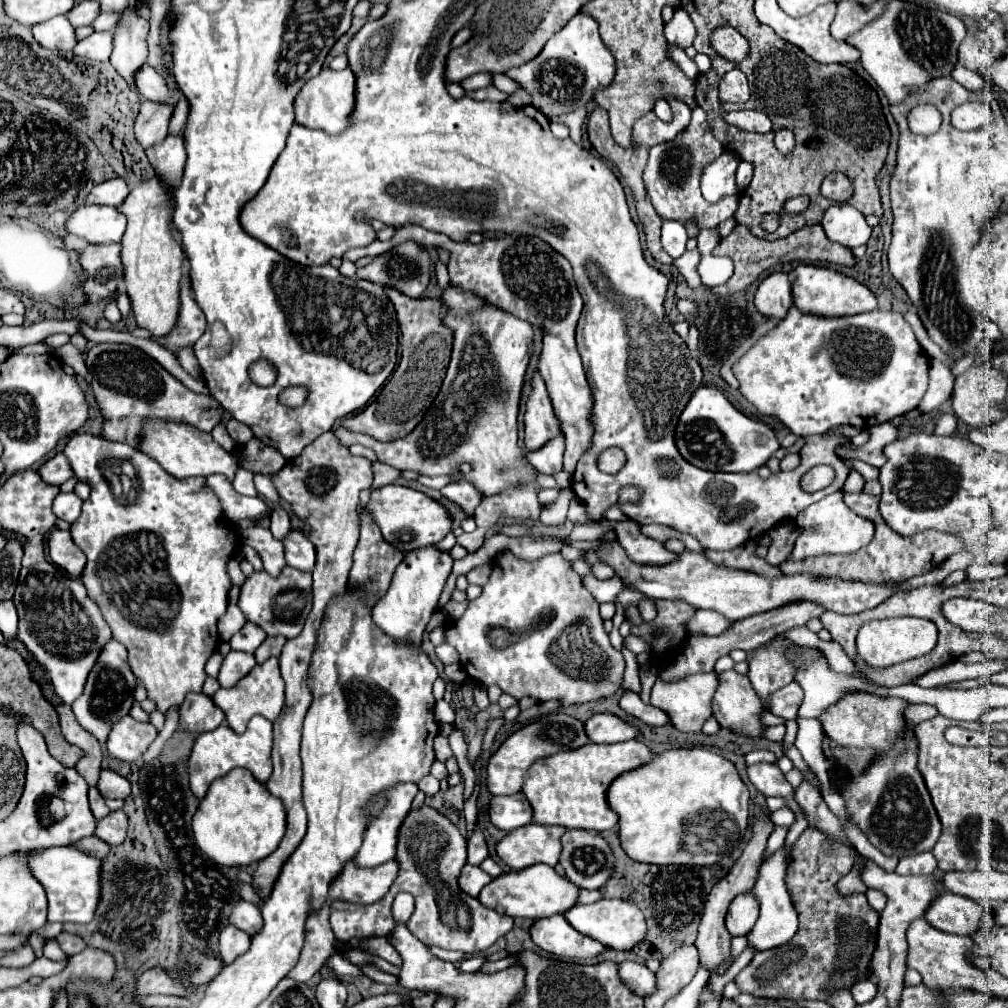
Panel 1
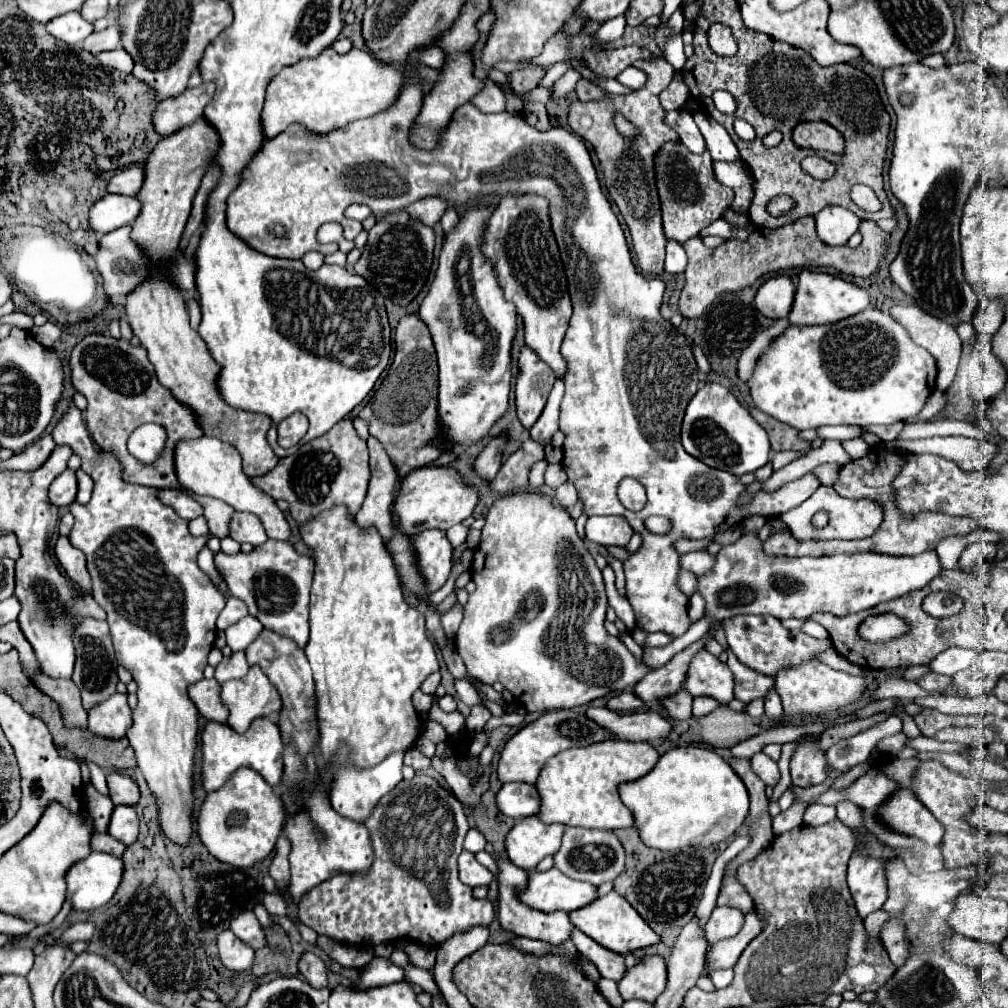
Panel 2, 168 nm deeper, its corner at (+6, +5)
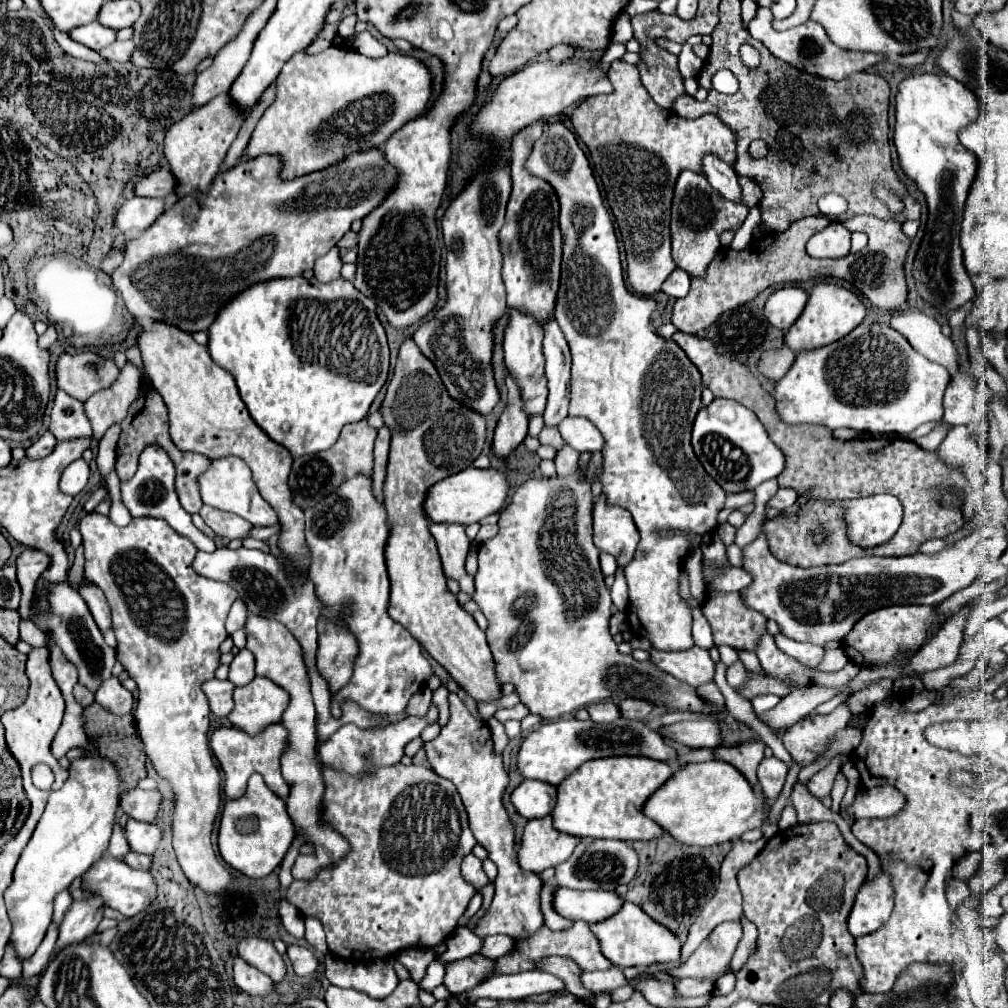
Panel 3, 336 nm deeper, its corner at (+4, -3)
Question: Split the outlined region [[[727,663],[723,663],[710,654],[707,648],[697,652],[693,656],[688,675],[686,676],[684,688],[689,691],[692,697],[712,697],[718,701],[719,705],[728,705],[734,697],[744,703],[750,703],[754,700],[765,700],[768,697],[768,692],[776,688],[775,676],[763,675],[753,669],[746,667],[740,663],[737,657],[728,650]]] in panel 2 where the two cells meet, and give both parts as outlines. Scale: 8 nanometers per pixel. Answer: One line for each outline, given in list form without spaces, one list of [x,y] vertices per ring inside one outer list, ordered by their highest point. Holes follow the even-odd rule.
[[[707,648],[693,656],[684,688],[692,697],[712,697],[719,705],[728,705],[734,699],[735,680],[727,663],[710,654]]]
[[[728,650],[727,664],[734,675],[734,695],[744,703],[754,700],[765,700],[768,692],[776,688],[775,676],[763,675],[740,663],[737,657]]]

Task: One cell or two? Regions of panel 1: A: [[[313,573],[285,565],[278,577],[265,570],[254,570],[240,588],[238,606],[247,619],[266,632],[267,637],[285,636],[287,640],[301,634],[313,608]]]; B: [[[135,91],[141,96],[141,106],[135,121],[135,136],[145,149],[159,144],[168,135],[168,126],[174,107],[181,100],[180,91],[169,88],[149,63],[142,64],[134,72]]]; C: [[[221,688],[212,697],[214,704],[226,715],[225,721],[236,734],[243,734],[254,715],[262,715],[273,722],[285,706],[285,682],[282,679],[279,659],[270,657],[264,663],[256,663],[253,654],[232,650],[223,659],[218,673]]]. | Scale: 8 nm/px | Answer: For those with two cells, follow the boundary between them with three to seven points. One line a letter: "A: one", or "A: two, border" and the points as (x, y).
A: one
B: two, border (142, 100), (147, 98), (169, 101), (174, 105)
C: two, border (256, 663), (231, 687), (221, 687)

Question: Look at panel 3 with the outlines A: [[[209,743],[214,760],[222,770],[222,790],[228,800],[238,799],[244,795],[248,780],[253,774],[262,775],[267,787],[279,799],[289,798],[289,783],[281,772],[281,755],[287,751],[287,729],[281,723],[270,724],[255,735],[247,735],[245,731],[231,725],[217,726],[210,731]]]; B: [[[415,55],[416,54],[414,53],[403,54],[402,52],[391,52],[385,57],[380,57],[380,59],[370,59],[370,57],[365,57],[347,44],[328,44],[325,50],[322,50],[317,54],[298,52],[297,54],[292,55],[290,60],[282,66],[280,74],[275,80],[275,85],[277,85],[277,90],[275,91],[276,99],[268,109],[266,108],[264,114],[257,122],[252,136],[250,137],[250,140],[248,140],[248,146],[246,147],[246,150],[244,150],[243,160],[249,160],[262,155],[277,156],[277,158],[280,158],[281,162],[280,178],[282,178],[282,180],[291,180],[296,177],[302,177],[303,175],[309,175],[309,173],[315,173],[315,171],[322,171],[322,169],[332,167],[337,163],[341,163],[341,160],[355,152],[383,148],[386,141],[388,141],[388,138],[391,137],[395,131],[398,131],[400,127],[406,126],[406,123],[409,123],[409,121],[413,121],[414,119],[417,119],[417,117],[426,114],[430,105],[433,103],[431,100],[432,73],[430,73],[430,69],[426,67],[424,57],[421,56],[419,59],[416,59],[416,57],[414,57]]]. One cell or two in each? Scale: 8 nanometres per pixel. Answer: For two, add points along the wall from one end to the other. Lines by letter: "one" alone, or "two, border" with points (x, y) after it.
A: one
B: one

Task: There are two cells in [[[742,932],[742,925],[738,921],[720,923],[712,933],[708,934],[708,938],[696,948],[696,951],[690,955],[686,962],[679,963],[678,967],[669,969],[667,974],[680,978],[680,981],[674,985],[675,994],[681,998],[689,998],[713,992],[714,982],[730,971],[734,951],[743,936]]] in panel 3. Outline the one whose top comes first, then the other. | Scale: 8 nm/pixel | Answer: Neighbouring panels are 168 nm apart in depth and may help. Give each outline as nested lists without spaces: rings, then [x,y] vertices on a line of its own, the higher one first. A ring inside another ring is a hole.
[[[738,921],[717,925],[688,960],[669,969],[667,974],[678,978],[693,978],[716,982],[730,971],[734,951],[742,939],[743,929]]]
[[[680,978],[679,980],[674,985],[674,989],[675,994],[681,998],[707,995],[714,989],[714,983],[709,980],[701,981],[693,978]]]

